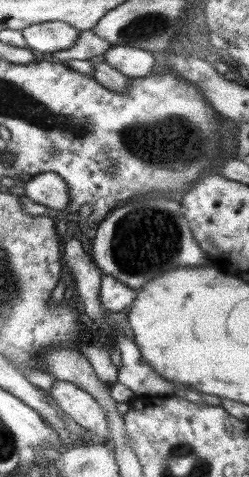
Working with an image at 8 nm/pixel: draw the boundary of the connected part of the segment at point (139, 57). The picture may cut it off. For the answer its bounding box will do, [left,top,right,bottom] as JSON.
[103,45,155,79]

